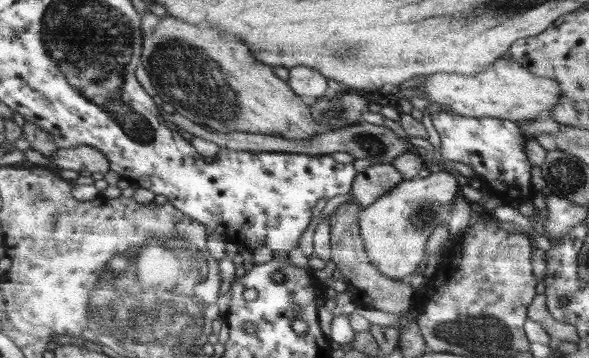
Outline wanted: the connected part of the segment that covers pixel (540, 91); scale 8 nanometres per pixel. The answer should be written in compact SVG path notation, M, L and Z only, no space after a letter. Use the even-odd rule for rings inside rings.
M499 58L493 62L489 68L473 74L459 75L455 73L441 73L426 76L422 85L417 85L419 90L422 90L423 97L429 99L431 103L437 103L445 109L445 112L457 113L463 117L495 117L499 119L507 119L514 122L526 119L541 119L547 116L551 108L557 104L557 98L561 98L561 88L557 87L557 83L548 78L539 78L531 75L523 65L517 63L512 58Z

